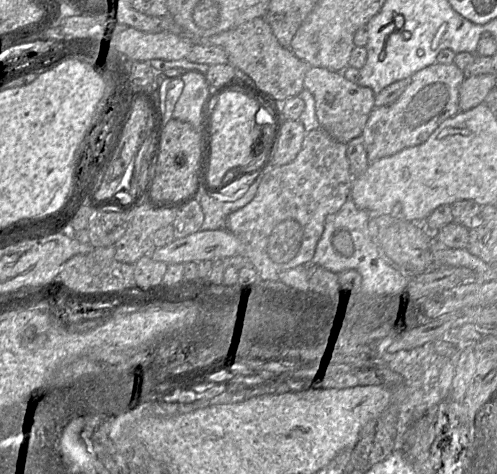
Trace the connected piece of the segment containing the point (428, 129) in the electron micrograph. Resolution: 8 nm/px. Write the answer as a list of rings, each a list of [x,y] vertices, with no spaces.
[[[434,63],[413,74],[407,87],[394,103],[373,108],[361,135],[369,164],[405,148],[422,144],[444,120],[457,114],[460,111],[459,87],[464,79],[463,71],[454,64]]]

